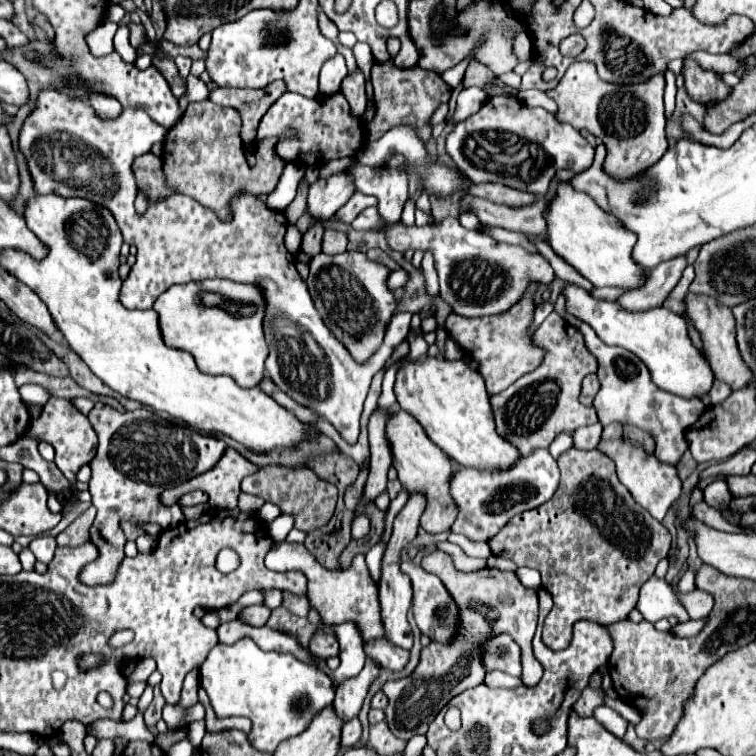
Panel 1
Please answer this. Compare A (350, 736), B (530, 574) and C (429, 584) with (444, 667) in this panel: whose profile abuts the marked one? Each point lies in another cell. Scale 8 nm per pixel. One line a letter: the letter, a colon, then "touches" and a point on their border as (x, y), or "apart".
A: apart
B: touches (524, 584)
C: touches (451, 599)

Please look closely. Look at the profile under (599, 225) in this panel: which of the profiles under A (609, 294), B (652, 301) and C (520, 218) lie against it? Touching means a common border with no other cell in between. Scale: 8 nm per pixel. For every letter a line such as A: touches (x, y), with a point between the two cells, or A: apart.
A: touches (611, 286)
B: touches (637, 286)
C: touches (543, 217)

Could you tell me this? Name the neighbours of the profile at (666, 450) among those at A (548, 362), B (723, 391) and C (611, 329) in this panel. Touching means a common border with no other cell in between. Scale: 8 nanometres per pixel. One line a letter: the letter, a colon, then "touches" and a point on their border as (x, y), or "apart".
A: touches (588, 348)
B: touches (702, 402)
C: touches (639, 359)

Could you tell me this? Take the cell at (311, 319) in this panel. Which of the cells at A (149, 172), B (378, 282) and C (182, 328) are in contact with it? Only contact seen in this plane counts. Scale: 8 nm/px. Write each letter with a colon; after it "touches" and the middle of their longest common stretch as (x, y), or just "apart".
A: touches (132, 171)
B: touches (337, 336)
C: touches (234, 282)

